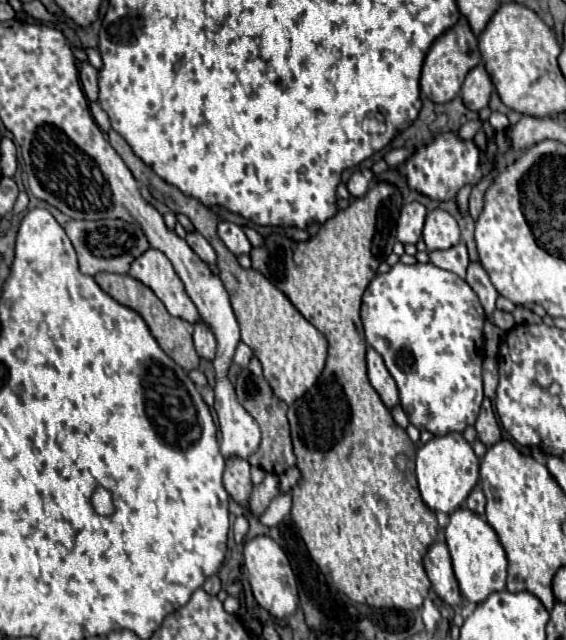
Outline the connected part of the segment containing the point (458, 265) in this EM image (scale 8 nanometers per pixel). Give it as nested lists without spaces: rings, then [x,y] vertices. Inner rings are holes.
[[[460,242],[448,250],[436,250],[436,252],[428,252],[430,256],[430,262],[444,268],[444,270],[450,270],[454,274],[458,274],[460,278],[466,276],[466,268],[468,268],[468,250],[466,250],[466,244]]]

